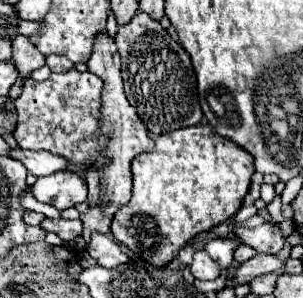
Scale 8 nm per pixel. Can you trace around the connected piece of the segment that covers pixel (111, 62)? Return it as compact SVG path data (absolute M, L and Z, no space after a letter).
M100 33L96 37L94 53L88 61L88 71L98 75L104 81L98 133L106 137L104 149L106 149L106 159L110 159L110 163L106 163L106 167L86 167L84 169L84 177L86 177L86 185L88 185L88 199L86 199L88 211L80 215L80 221L84 225L82 239L86 243L88 243L92 231L98 231L98 233L110 231L114 213L130 201L130 193L132 193L130 163L132 163L132 159L144 151L152 151L152 147L154 147L154 139L150 137L146 125L136 115L134 107L128 103L128 99L124 95L122 77L120 77L120 55L118 55L118 49L114 47L114 39L110 39L108 33Z

